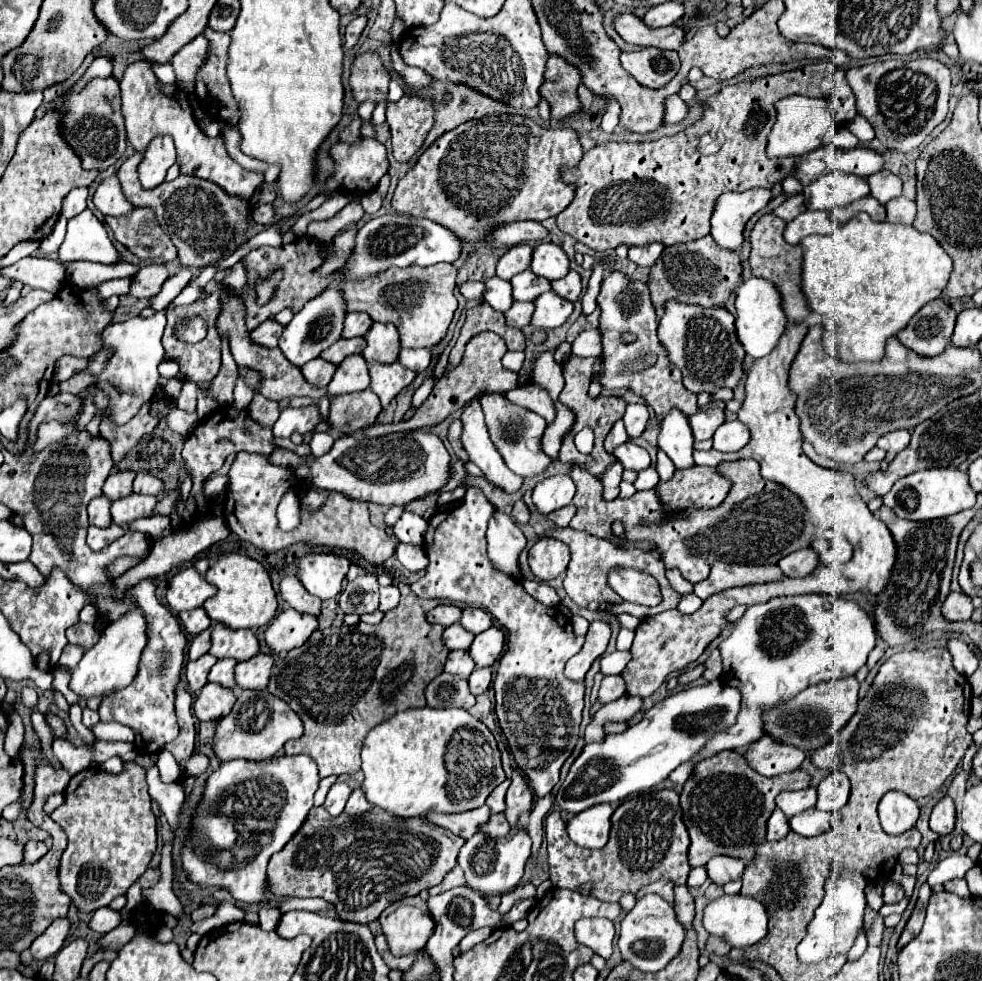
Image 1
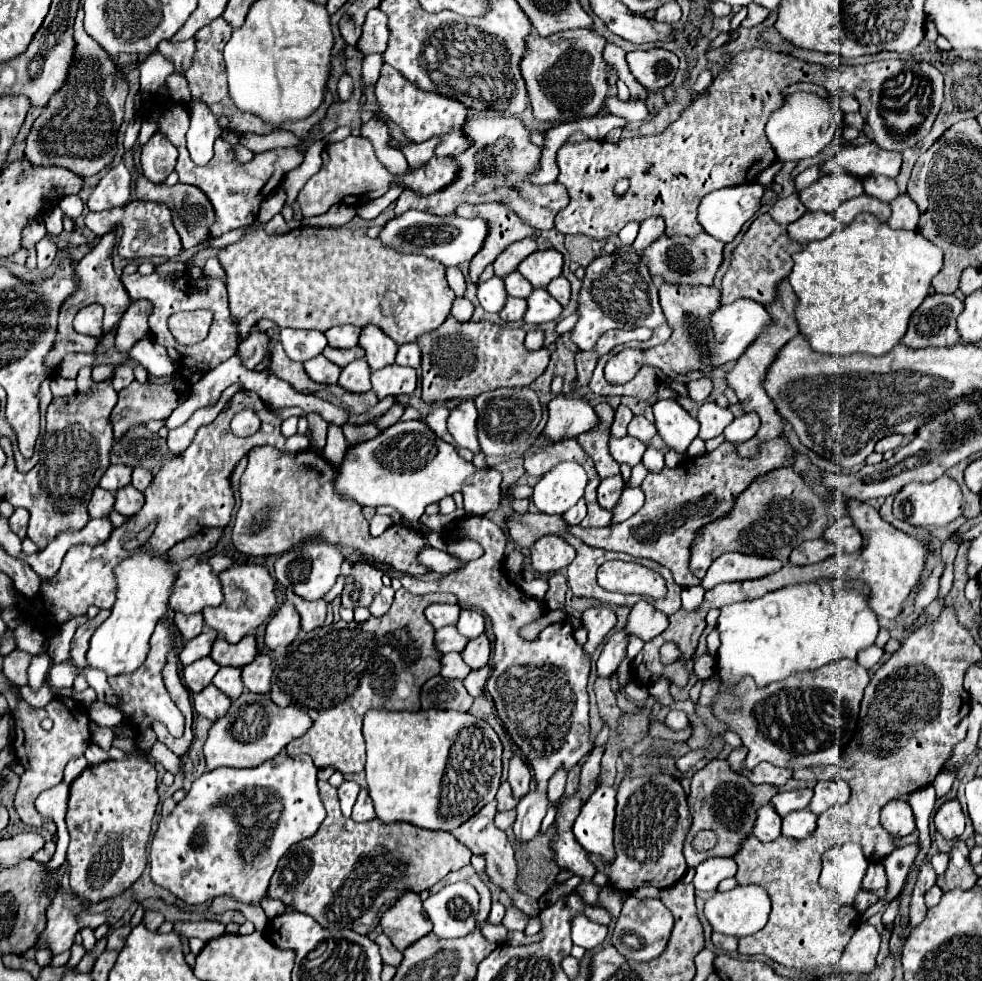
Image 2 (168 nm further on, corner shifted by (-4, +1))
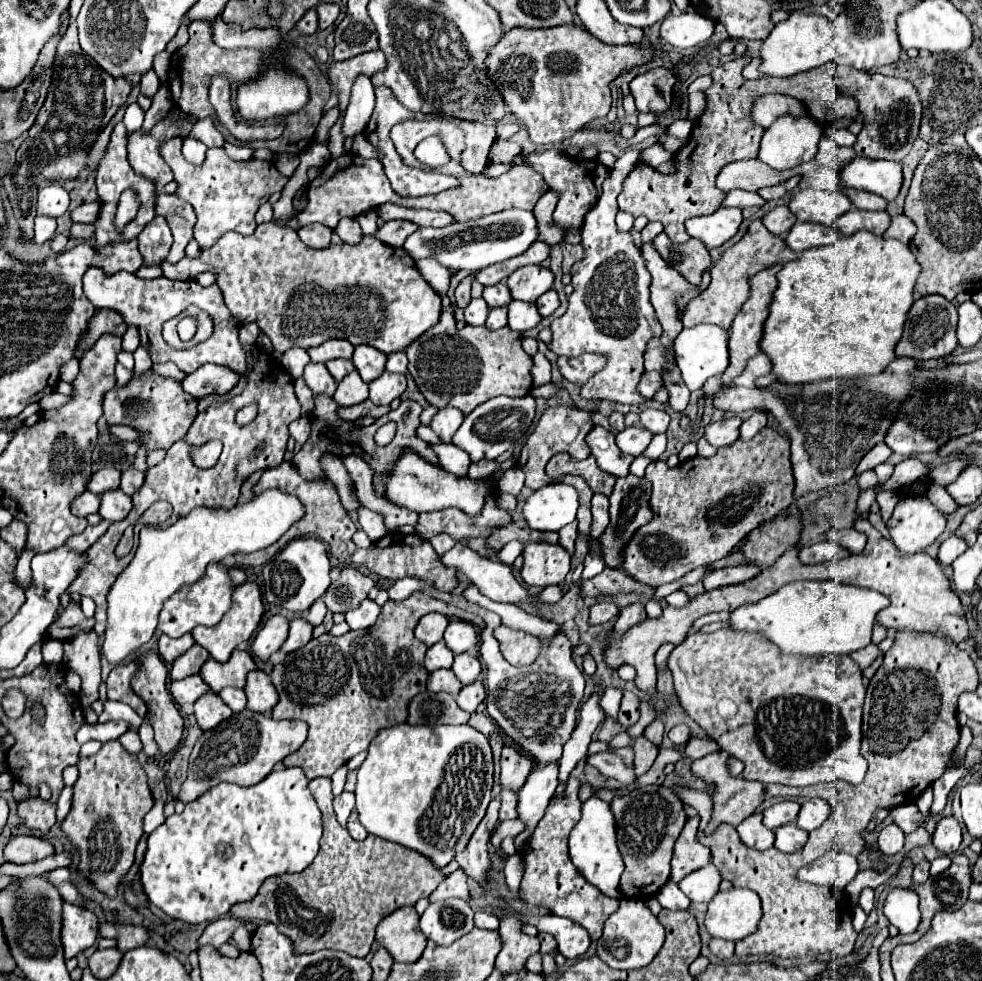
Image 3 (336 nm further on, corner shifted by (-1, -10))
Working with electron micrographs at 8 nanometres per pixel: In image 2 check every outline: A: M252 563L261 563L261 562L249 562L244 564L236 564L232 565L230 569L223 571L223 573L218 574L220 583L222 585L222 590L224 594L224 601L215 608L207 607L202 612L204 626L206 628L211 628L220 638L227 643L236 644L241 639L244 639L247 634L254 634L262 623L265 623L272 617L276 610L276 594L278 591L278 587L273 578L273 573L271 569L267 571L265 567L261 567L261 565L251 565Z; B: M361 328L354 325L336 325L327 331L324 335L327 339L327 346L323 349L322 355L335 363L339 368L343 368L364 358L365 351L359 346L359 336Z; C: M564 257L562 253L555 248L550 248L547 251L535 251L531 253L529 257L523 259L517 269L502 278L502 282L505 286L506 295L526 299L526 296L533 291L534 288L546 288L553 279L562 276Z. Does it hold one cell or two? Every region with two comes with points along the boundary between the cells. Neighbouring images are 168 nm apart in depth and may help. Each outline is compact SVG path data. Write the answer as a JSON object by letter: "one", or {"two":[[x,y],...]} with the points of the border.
{"A":"one","B":{"two":[[357,344],[347,348],[327,346]]},"C":{"two":[[515,270],[525,279],[534,287]]}}

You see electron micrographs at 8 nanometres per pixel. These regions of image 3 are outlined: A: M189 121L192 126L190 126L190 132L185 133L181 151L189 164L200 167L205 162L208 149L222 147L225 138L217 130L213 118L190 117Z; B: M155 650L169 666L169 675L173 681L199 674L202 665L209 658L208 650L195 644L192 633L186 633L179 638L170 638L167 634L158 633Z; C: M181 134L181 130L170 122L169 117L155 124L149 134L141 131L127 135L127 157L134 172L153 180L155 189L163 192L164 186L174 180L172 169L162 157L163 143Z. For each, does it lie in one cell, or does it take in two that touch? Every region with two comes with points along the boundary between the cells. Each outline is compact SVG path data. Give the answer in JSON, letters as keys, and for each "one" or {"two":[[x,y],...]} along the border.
{"A":{"two":[[185,136],[196,137],[209,147]]},"B":{"two":[[194,642],[182,653],[169,666]]},"C":"one"}

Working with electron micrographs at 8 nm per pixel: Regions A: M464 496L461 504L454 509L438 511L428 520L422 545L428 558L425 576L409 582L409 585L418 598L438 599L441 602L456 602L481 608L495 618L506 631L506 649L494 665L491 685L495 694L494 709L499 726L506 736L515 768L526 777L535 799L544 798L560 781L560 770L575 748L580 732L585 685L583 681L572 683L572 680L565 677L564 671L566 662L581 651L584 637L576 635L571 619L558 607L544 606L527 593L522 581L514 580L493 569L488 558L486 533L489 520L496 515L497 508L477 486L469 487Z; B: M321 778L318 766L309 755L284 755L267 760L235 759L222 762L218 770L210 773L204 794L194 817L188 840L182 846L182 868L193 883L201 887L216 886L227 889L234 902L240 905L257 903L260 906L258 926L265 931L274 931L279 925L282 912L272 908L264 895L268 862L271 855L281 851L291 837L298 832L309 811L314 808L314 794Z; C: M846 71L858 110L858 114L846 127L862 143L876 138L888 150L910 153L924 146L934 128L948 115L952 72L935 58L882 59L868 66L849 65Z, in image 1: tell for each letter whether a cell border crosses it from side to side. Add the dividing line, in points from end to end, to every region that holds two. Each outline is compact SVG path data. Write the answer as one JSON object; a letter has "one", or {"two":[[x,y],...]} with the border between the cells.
{"A":"one","B":"one","C":{"two":[[858,113],[869,122],[876,137]]}}

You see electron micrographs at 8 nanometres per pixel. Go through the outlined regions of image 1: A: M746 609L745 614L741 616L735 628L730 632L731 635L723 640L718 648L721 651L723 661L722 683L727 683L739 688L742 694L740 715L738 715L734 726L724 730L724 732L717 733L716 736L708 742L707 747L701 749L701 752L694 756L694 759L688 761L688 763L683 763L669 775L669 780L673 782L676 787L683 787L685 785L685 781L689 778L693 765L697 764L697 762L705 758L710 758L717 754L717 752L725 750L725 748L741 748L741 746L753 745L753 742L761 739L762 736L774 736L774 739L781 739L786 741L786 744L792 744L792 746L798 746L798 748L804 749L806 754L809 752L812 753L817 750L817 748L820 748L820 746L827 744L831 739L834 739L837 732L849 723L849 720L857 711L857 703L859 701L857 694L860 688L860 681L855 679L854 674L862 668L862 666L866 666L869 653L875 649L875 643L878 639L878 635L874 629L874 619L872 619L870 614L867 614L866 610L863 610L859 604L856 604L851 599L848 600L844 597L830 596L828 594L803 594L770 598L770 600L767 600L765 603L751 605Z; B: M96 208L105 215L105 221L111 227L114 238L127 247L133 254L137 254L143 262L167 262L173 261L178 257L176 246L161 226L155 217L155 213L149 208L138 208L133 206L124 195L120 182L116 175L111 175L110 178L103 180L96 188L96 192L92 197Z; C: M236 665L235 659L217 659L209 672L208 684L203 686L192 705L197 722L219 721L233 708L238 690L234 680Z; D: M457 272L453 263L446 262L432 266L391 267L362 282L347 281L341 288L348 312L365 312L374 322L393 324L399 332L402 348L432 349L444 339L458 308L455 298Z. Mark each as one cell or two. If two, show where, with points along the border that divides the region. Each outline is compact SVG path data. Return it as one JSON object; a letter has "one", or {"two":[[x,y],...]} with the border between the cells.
{"A":{"two":[[853,675],[825,680],[806,687],[782,706],[766,710],[763,713],[766,734]]},"B":{"two":[[136,207],[126,215],[107,215],[105,217]]},"C":{"two":[[208,682],[220,683],[232,688],[236,692]]},"D":"one"}

